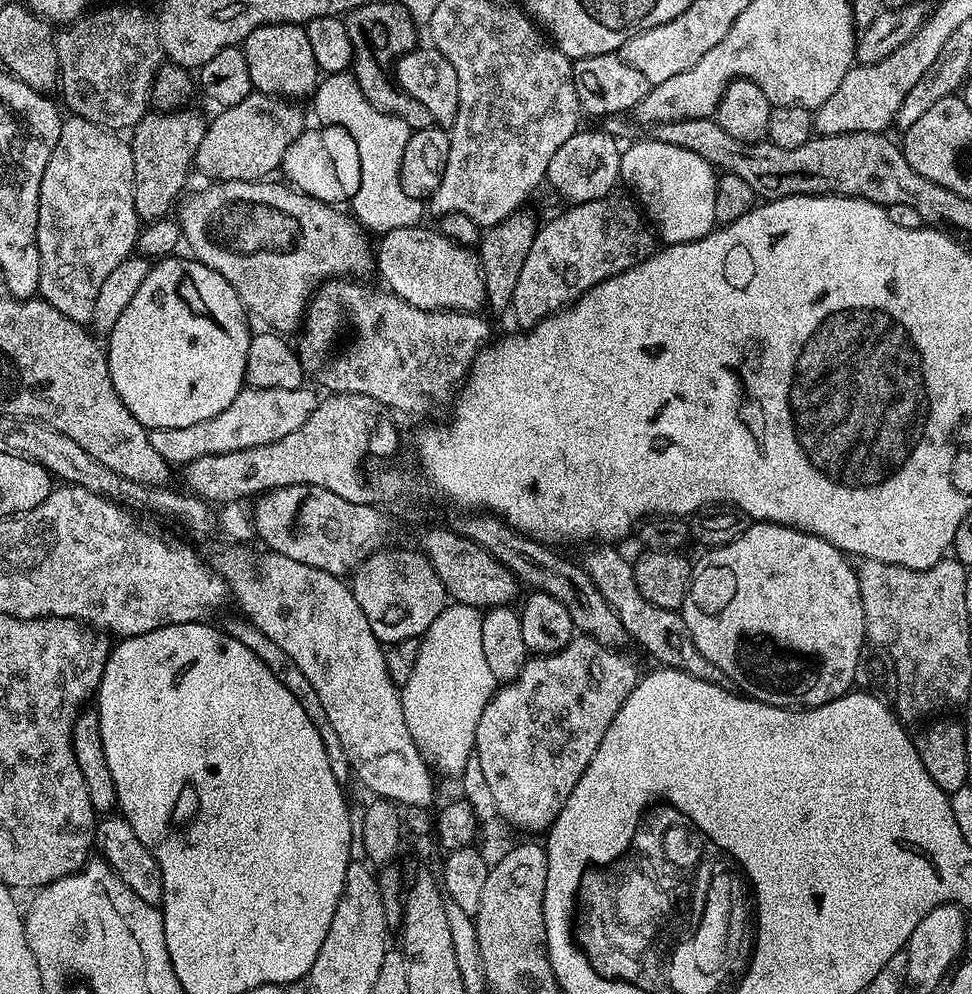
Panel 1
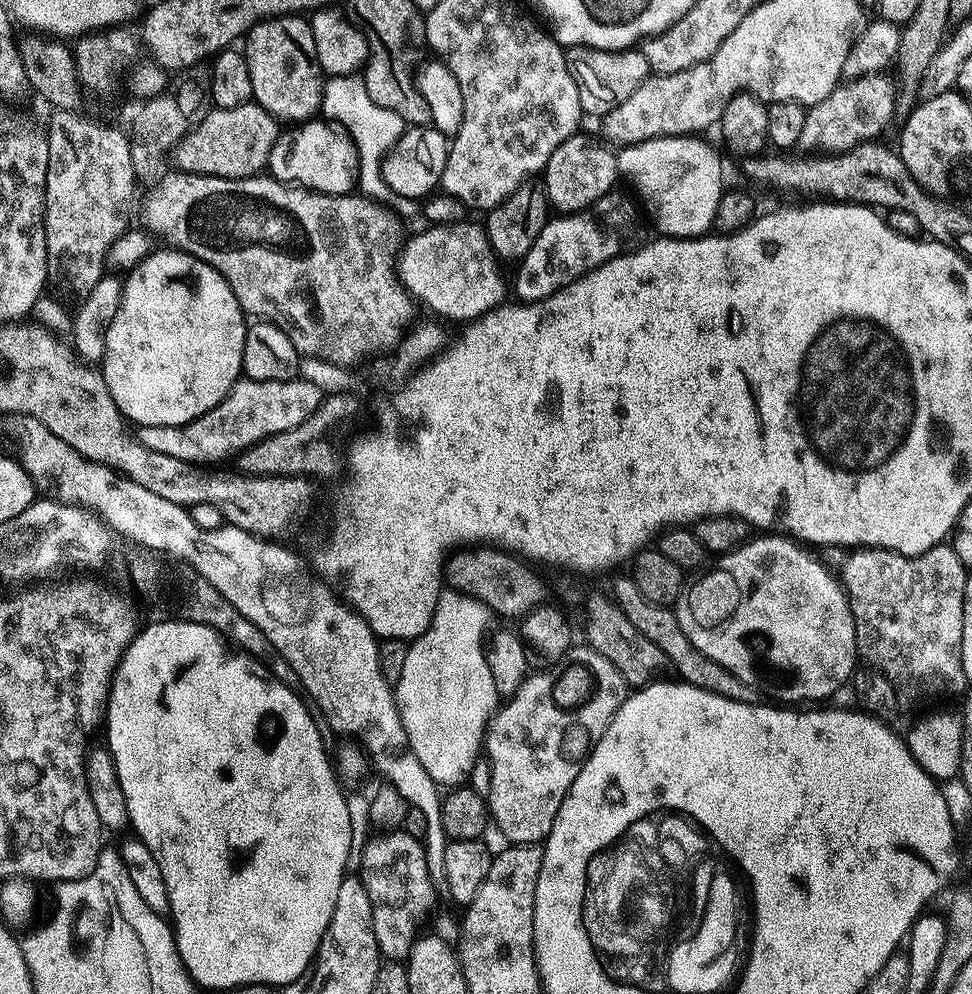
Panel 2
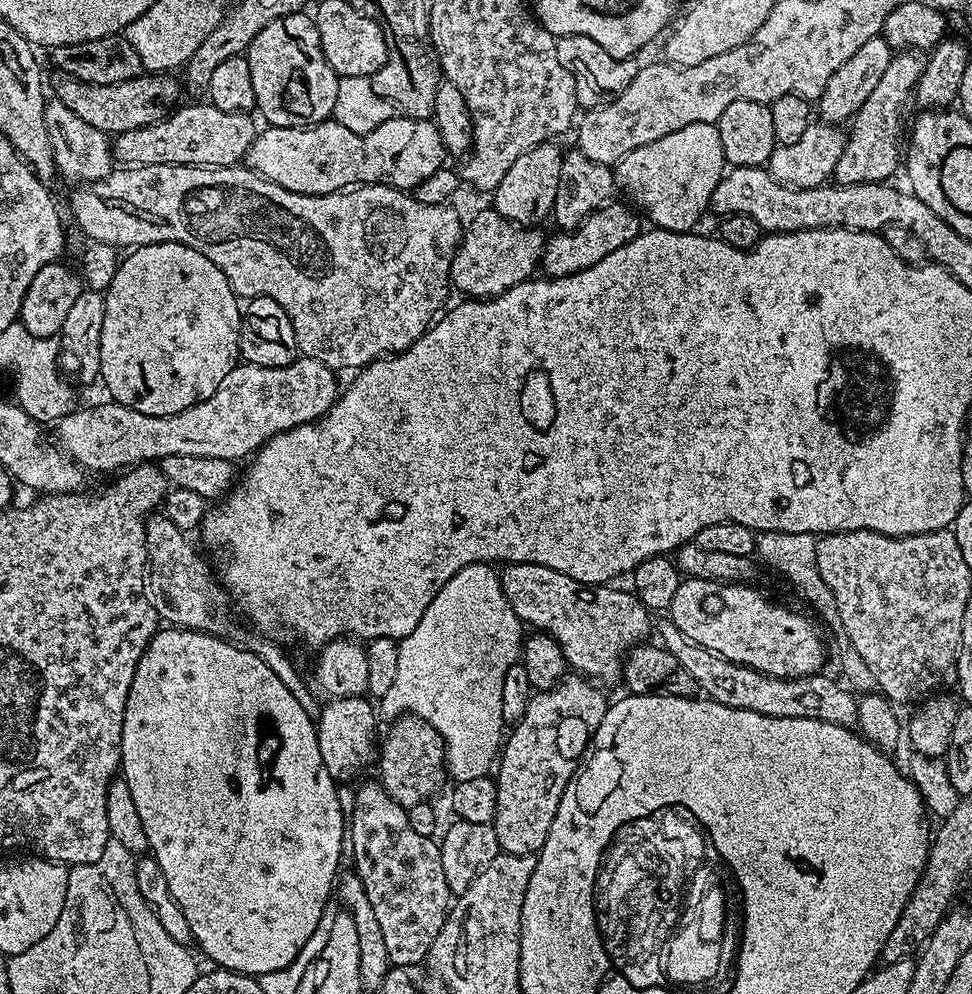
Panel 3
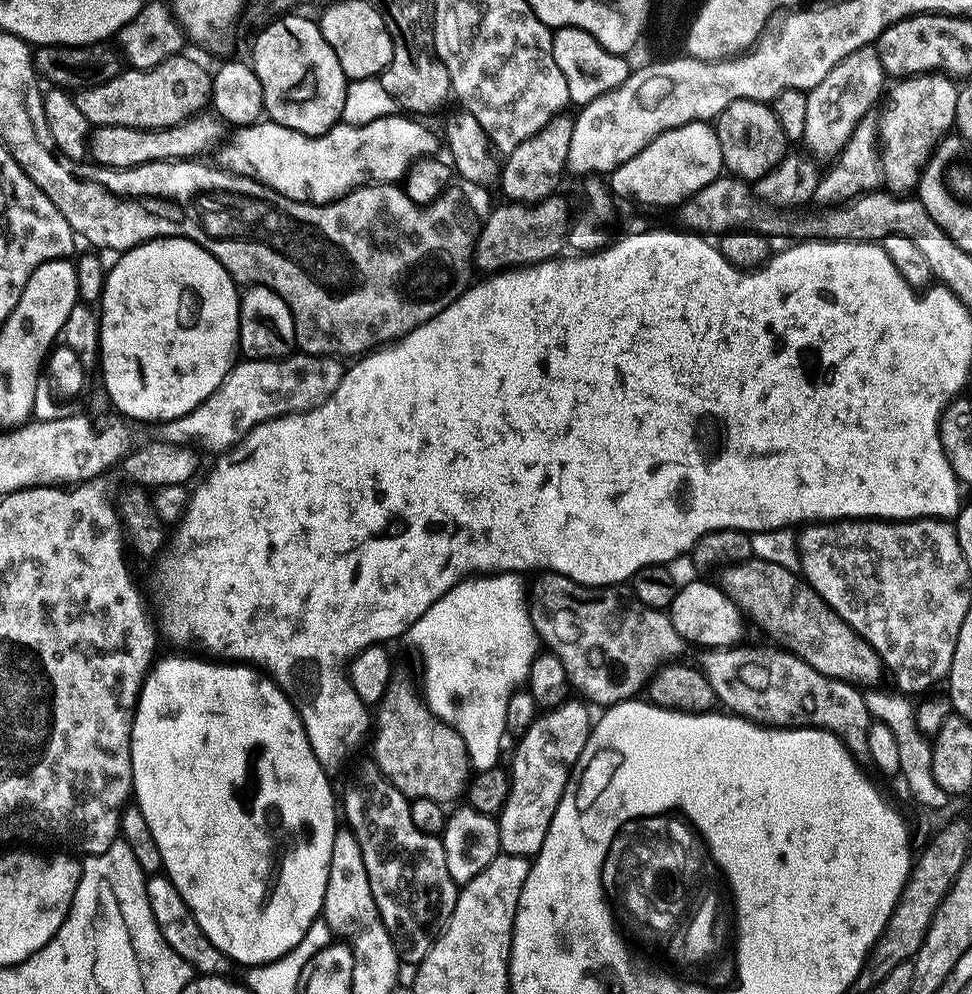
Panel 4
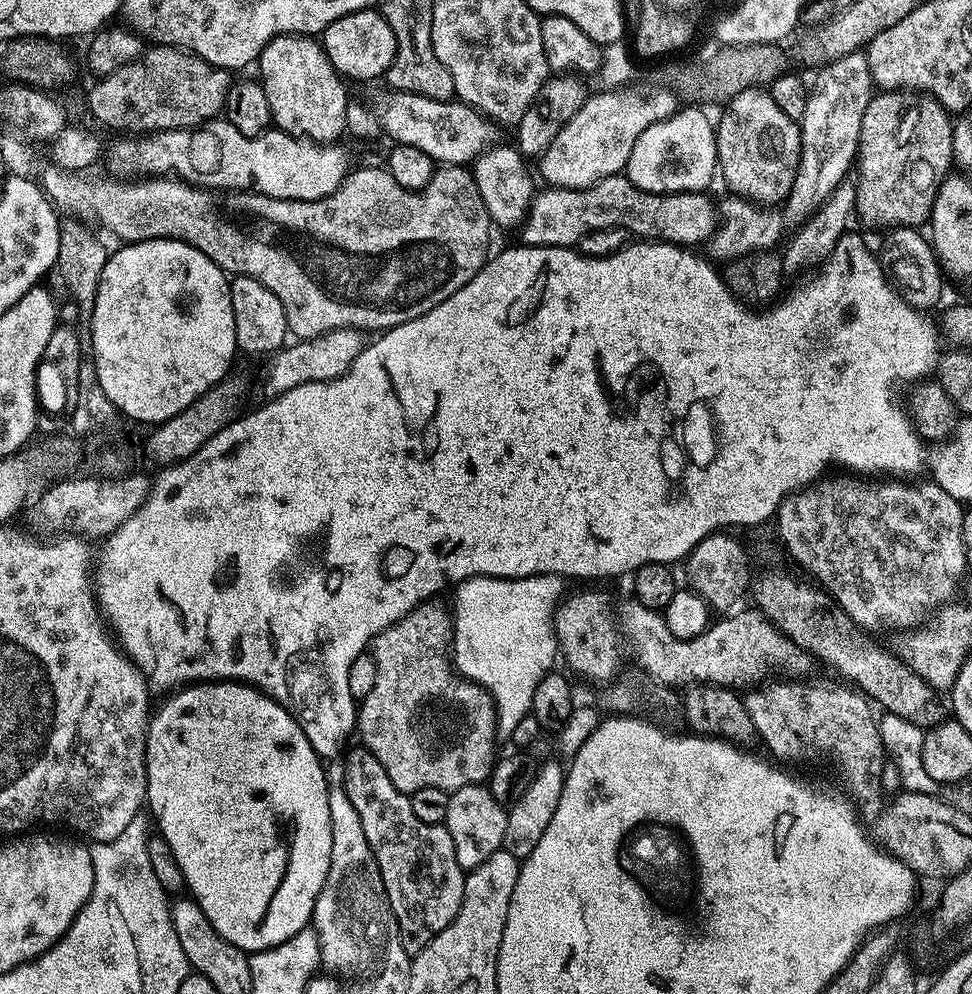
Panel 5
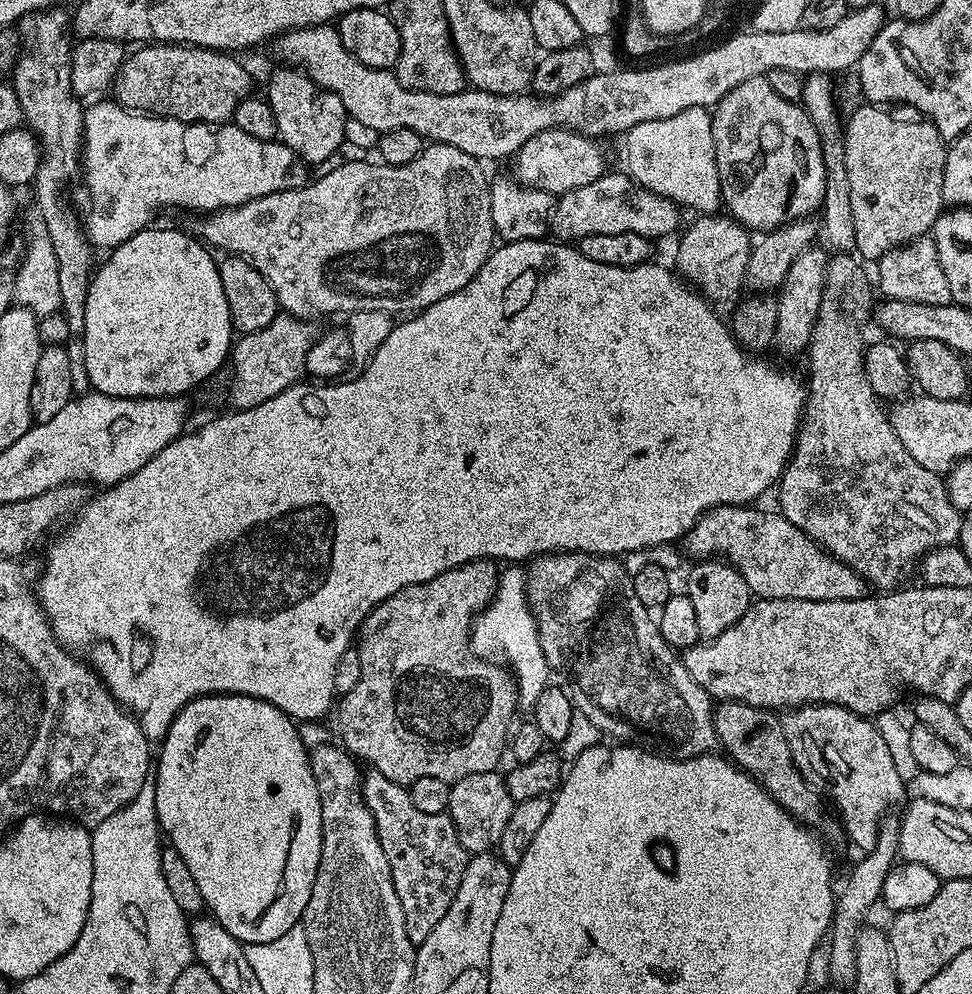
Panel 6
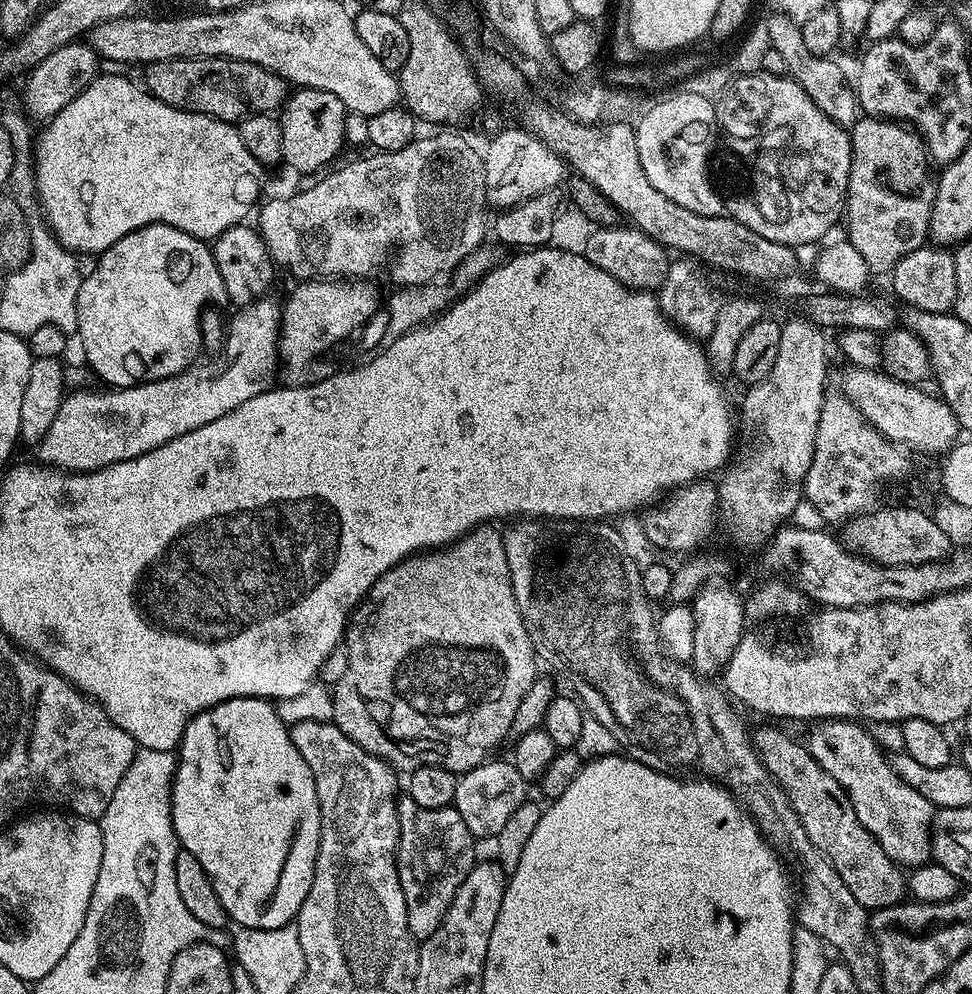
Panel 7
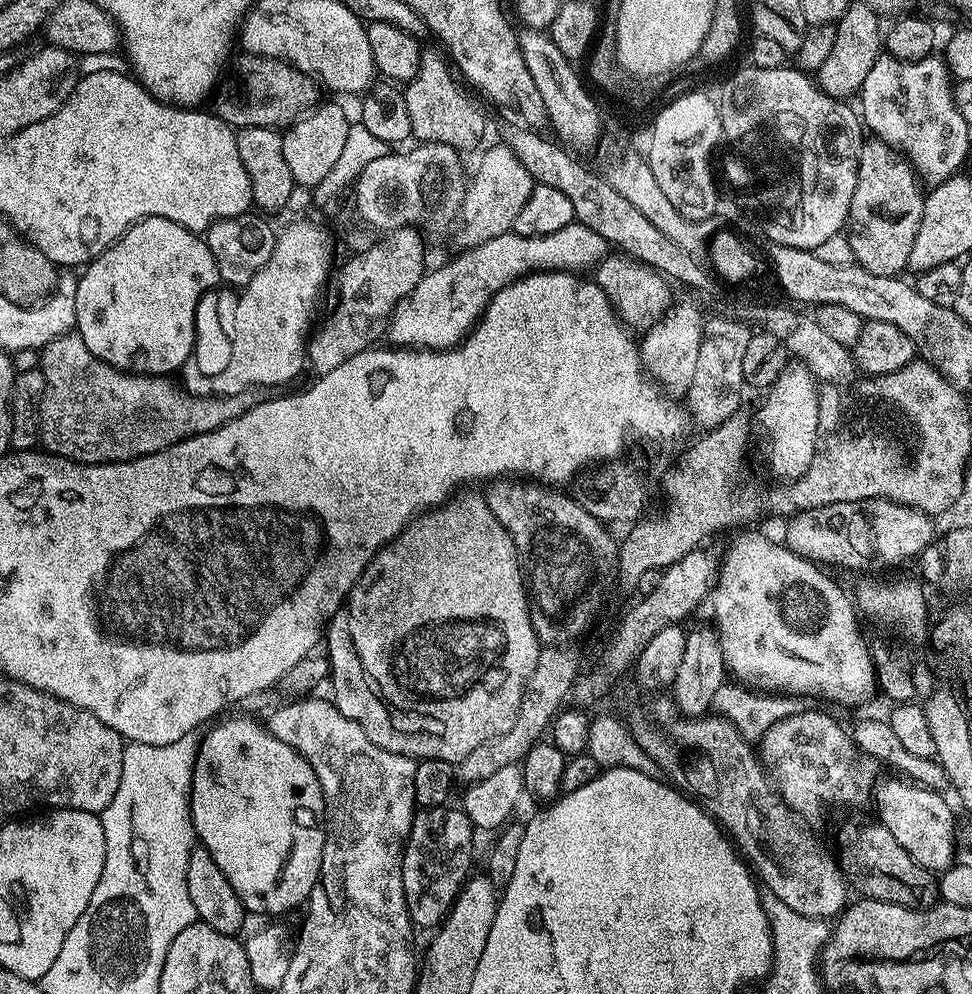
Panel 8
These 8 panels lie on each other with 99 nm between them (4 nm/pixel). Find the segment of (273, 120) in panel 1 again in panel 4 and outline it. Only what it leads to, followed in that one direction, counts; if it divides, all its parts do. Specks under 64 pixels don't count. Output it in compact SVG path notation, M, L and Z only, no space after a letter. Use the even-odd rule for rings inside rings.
M197 114L188 120L183 120L180 124L175 124L169 128L131 128L130 126L102 126L93 127L88 133L88 156L93 165L101 168L137 168L150 162L159 160L191 160L199 156L204 148L208 148L212 143L215 145L216 124L218 120L212 114Z

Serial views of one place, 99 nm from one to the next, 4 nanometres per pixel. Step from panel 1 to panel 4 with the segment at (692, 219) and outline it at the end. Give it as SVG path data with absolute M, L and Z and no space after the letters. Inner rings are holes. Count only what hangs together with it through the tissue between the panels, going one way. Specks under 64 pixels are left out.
M697 122L678 126L674 130L666 130L662 134L658 134L658 138L654 138L654 142L642 146L642 150L638 150L638 154L634 154L634 158L630 158L630 162L618 166L610 173L610 180L612 180L610 191L616 198L629 196L630 199L637 200L640 204L649 204L652 208L668 208L671 204L673 206L683 204L698 190L702 190L702 186L717 180L724 171L722 146L718 142L715 127L708 122Z

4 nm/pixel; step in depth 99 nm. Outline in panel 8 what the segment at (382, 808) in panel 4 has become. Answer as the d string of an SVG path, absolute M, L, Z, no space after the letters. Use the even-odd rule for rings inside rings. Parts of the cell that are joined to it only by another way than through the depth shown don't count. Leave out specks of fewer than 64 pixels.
M459 807L425 808L412 820L402 858L402 886L406 894L408 917L417 929L435 929L447 916L472 868L474 829Z

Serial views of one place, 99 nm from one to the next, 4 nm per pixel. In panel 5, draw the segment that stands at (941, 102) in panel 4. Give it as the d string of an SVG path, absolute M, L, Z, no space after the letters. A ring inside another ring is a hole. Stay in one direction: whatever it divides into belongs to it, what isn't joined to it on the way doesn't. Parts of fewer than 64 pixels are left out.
M901 90L877 91L872 97L866 114L862 116L860 150L856 154L855 167L860 168L860 180L856 190L856 216L864 224L891 230L901 226L920 226L931 217L934 198L940 183L953 167L952 125L953 117L934 97L923 92Z

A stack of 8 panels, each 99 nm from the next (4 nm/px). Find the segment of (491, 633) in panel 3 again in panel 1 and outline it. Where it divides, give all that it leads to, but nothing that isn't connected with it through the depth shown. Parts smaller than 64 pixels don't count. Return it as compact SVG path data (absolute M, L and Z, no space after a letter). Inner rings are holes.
M455 602L445 605L443 612L421 637L418 658L415 659L410 678L400 688L403 718L412 740L419 746L421 756L429 765L448 778L459 777L465 770L468 756L475 751L478 720L496 689L496 681L481 648L482 620L479 609Z

